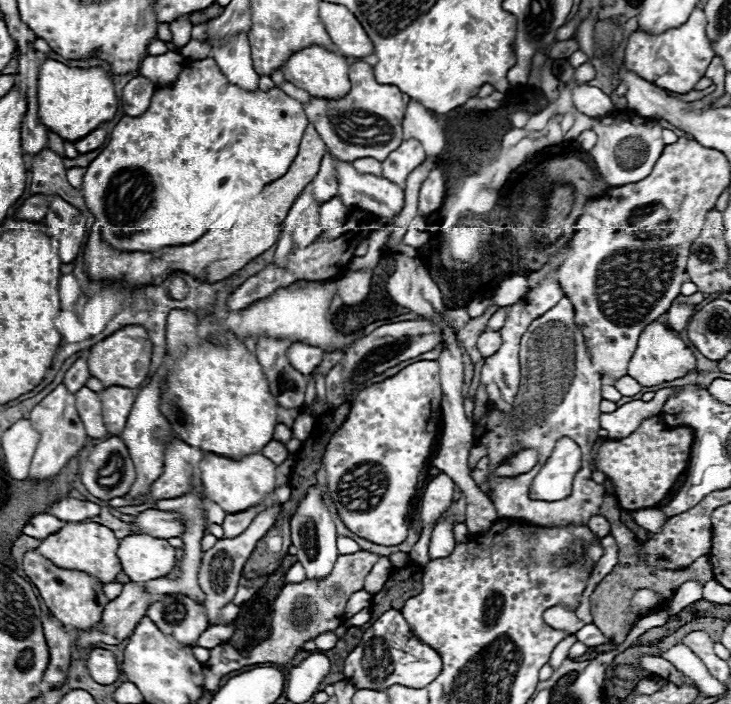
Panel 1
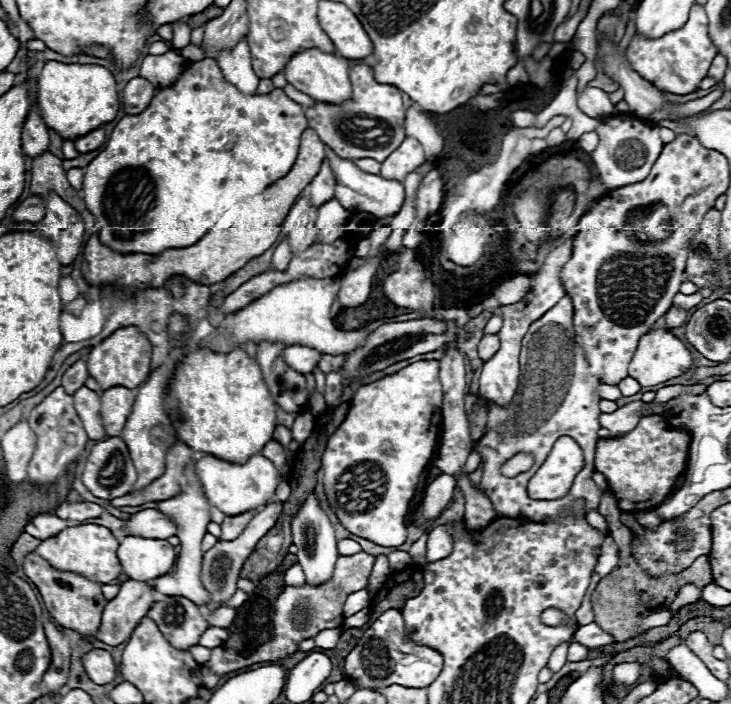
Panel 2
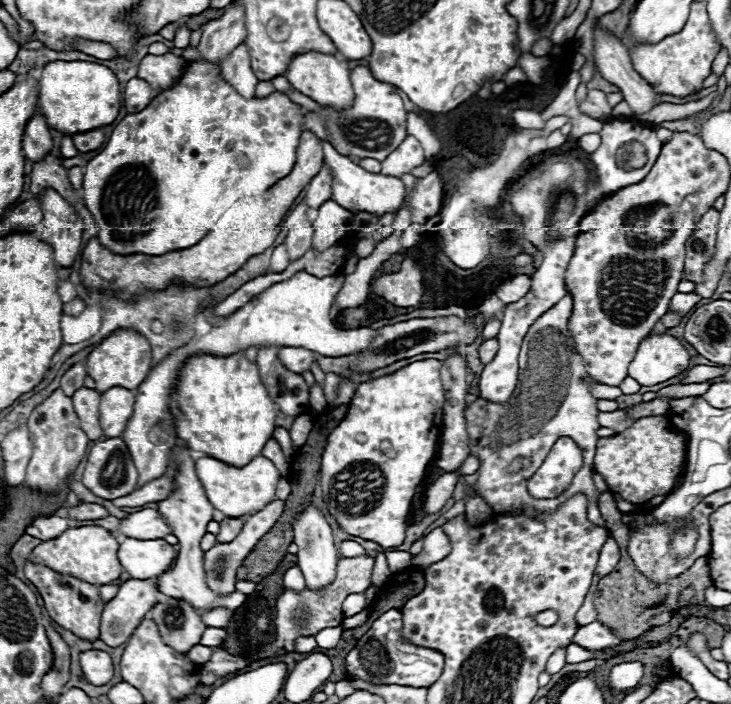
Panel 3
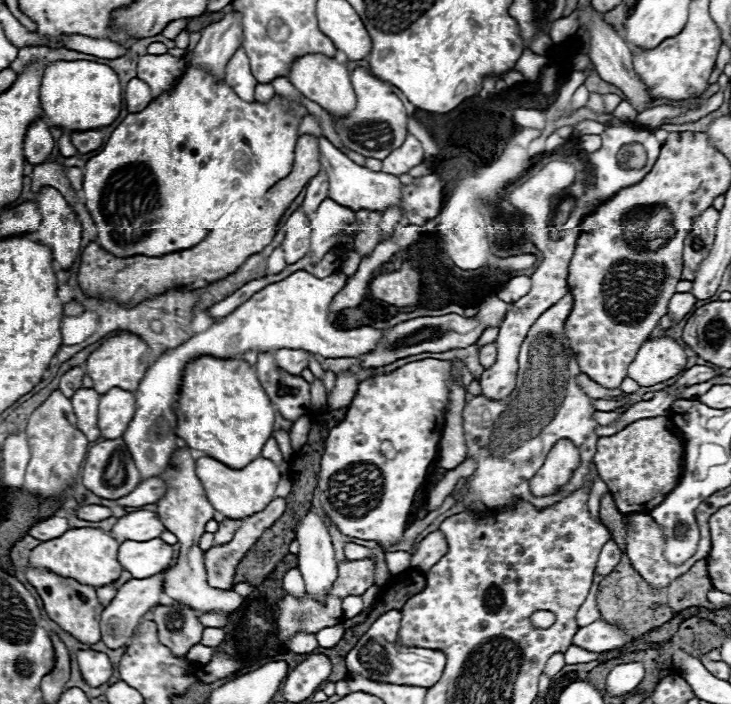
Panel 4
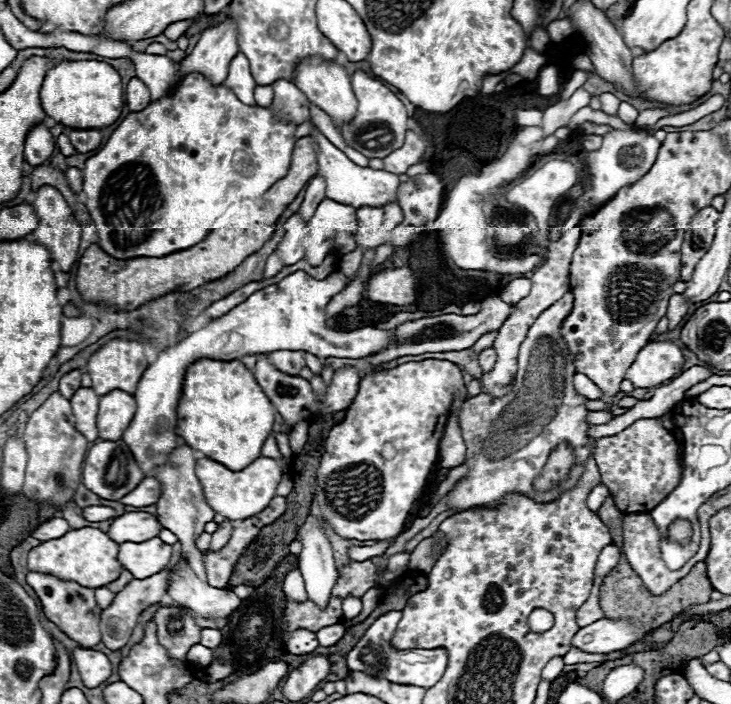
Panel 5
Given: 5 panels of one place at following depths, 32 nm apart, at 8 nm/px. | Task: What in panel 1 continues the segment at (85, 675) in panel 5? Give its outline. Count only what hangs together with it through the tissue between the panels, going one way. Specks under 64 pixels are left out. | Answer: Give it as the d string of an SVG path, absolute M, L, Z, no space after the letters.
M94 648L88 654L88 670L98 684L114 684L122 676L114 654L104 648Z

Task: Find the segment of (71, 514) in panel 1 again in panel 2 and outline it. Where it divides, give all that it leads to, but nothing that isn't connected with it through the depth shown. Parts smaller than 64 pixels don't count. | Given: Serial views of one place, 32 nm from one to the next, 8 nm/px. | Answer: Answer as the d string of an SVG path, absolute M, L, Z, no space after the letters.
M62 502L60 506L56 506L52 510L52 514L56 514L62 520L88 520L88 518L98 518L104 512L102 506L94 504L94 502Z

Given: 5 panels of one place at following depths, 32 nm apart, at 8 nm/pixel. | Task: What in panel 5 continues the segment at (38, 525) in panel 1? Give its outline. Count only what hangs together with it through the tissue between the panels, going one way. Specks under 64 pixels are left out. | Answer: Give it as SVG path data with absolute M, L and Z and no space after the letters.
M50 518L50 520L42 522L40 526L36 526L32 530L32 536L38 538L40 542L48 542L48 540L56 540L56 538L64 536L68 530L70 530L70 526L64 518Z

